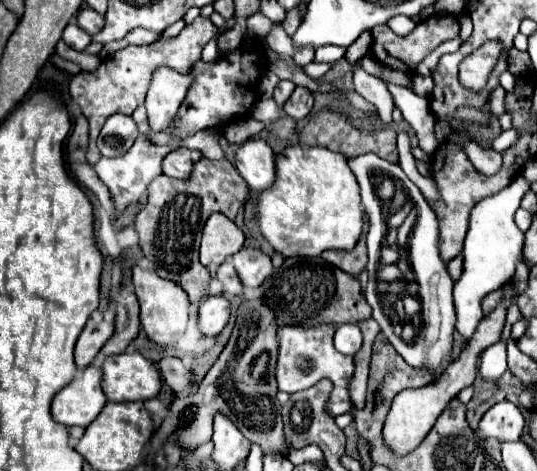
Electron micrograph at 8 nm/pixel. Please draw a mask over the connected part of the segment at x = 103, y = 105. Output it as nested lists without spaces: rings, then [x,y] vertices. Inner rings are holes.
[[[199,16],[191,24],[187,24],[175,38],[167,38],[167,40],[161,38],[149,46],[127,46],[127,48],[115,52],[113,56],[107,56],[95,72],[79,72],[77,76],[71,78],[71,84],[69,84],[71,98],[75,102],[79,102],[83,116],[89,120],[89,150],[87,150],[89,164],[95,164],[101,158],[101,154],[95,146],[95,140],[97,140],[105,120],[115,112],[133,114],[133,110],[145,102],[145,92],[147,92],[147,86],[151,82],[155,68],[169,66],[181,74],[187,74],[189,68],[201,58],[203,46],[215,34],[217,34],[217,26],[211,24],[209,18]]]

